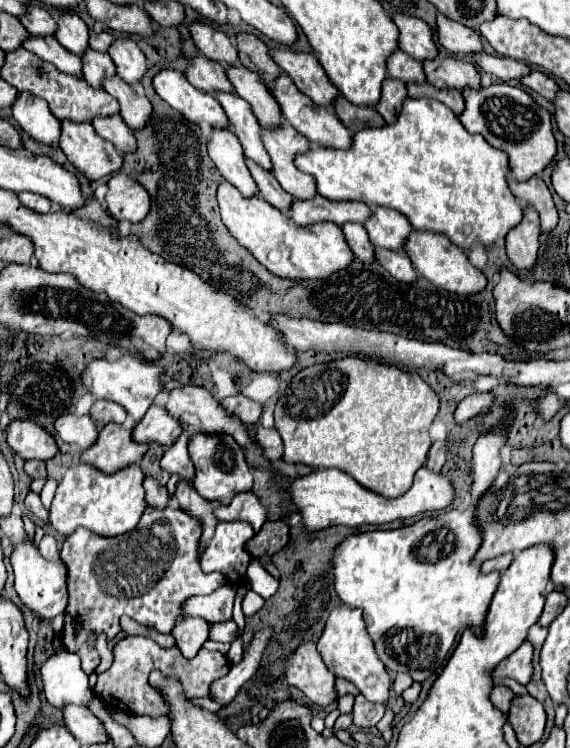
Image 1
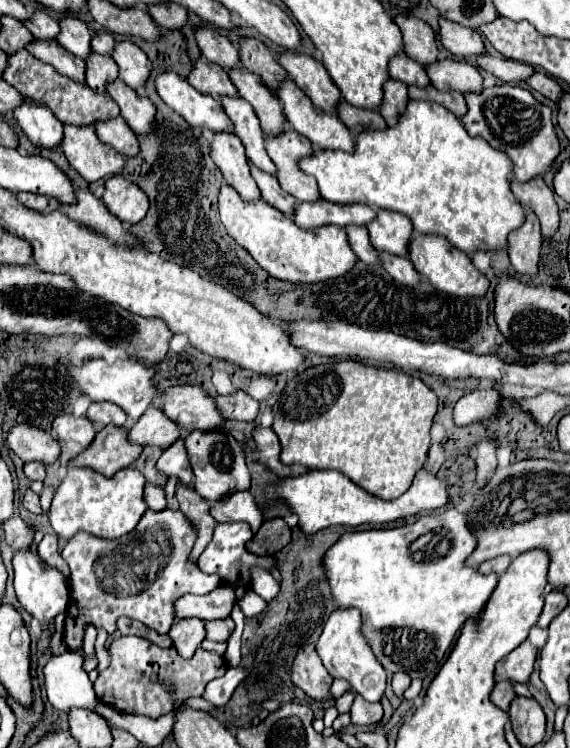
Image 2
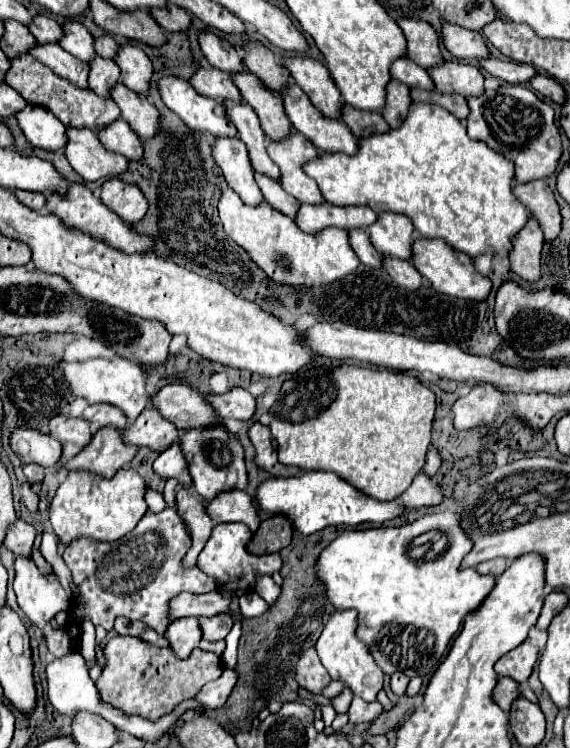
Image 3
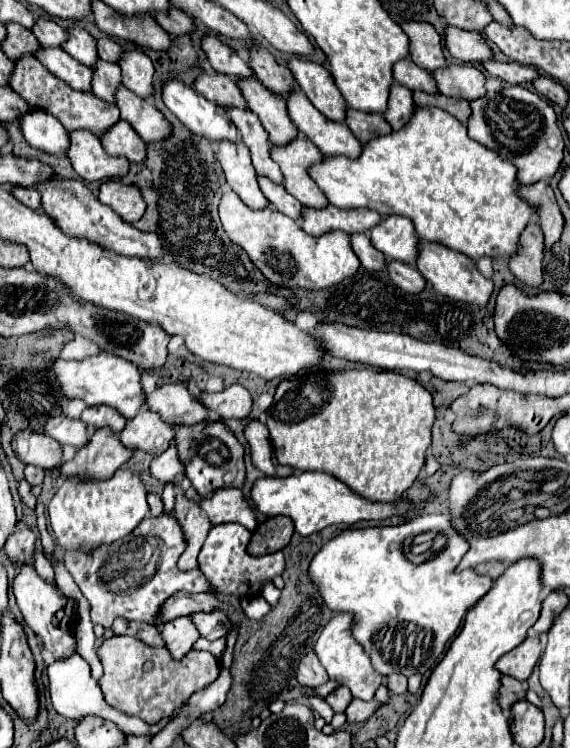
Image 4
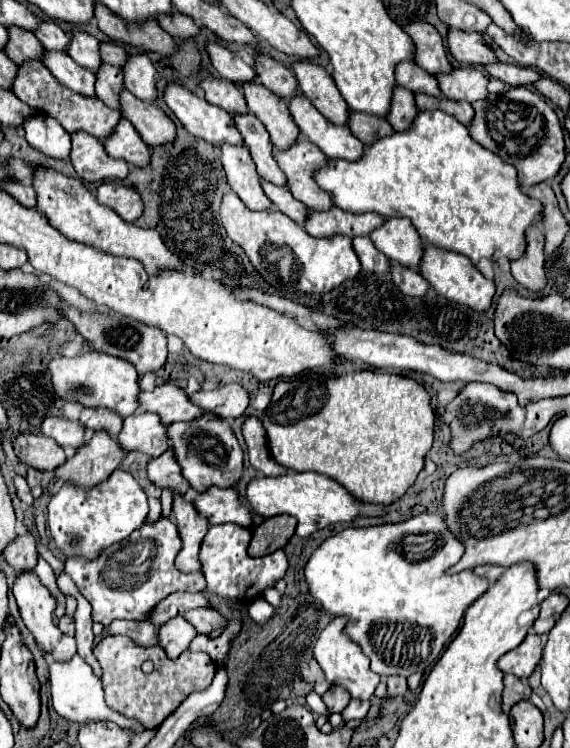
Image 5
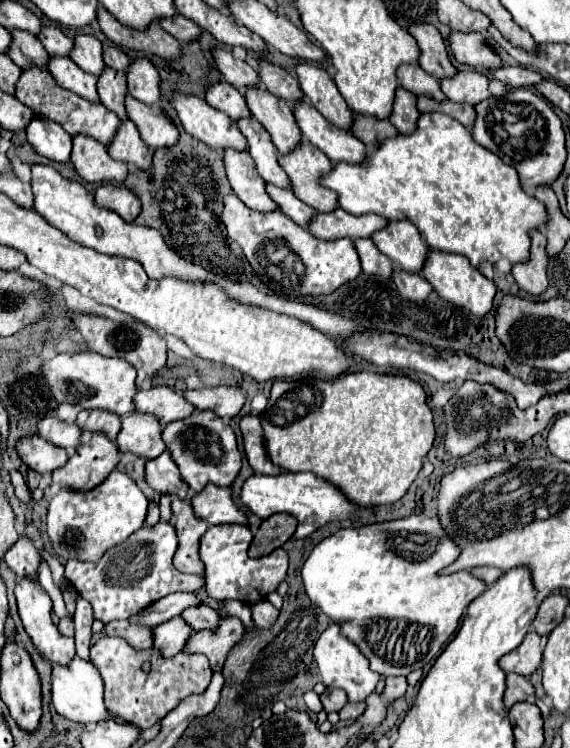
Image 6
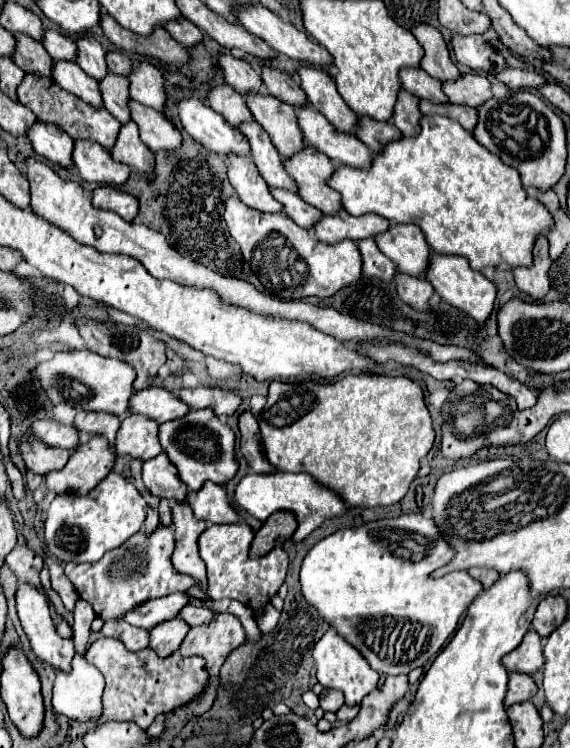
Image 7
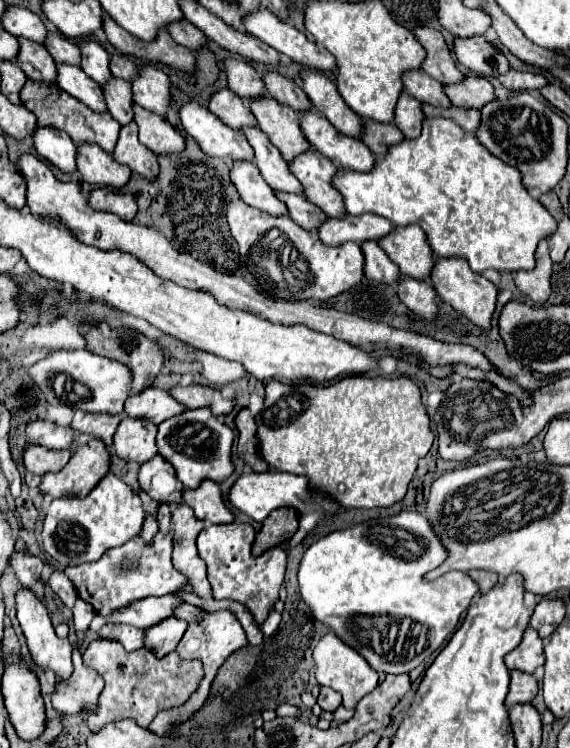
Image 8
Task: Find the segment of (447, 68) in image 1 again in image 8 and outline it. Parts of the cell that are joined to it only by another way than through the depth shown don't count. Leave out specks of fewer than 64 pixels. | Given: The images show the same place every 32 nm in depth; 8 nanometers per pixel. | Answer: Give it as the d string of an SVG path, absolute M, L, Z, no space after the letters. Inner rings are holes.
M476 74L466 76L460 84L446 84L444 92L454 106L476 108L476 110L480 110L484 104L488 104L494 98L492 84L484 76L476 76Z

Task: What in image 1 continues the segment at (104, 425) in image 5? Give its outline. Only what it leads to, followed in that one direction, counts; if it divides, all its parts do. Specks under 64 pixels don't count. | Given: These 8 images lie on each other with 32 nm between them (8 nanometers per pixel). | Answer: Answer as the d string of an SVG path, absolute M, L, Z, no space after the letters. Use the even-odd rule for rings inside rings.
M98 400L90 412L90 416L100 424L108 424L108 422L116 422L116 424L122 424L126 420L126 412L124 408L120 408L118 404L110 402L110 400Z

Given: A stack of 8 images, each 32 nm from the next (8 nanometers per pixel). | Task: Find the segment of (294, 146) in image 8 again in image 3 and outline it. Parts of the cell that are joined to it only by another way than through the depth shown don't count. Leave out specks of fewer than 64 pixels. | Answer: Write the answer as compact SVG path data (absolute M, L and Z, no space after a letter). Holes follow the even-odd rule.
M236 72L232 74L236 88L240 90L240 96L254 108L254 112L260 118L262 130L272 140L282 140L292 132L290 120L284 112L282 96L278 92L268 90L258 76L252 72Z

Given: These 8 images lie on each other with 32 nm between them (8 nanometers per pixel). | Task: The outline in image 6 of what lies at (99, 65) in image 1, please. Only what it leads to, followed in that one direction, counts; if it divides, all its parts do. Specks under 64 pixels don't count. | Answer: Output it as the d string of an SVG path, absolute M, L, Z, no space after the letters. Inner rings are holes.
M106 66L104 72L102 72L100 78L98 78L96 88L98 88L100 102L102 102L108 110L116 112L116 114L120 116L120 120L124 120L124 118L126 118L124 96L126 96L126 92L128 92L128 88L126 88L126 76L124 76L122 72L116 72L116 70L112 70L112 68Z

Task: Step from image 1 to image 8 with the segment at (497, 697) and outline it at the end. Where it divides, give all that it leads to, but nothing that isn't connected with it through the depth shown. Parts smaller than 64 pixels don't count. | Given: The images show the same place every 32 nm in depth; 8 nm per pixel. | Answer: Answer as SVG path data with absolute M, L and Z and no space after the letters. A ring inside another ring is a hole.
M512 670L510 672L510 690L506 696L506 708L514 706L514 704L522 704L522 702L532 702L536 692L538 692L538 682L532 674Z

